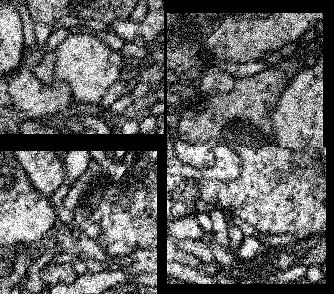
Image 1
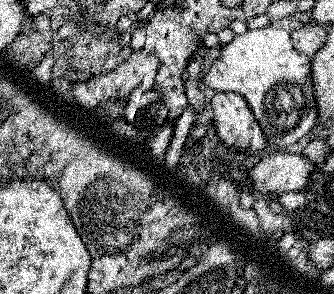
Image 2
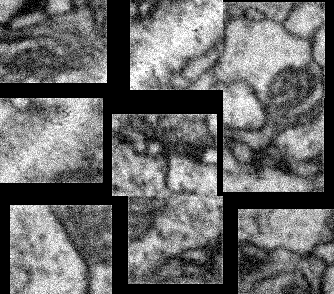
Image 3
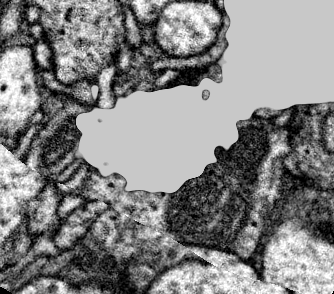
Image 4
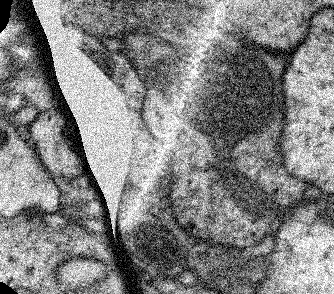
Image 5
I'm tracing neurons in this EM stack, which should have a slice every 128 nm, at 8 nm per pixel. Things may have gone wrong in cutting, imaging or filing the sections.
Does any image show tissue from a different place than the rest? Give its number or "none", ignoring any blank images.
none

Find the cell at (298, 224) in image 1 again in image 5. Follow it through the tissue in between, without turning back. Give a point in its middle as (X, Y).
(213, 95)

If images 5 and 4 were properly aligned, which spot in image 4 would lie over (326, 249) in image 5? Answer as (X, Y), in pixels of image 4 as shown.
(85, 292)

